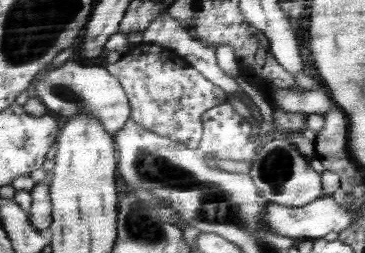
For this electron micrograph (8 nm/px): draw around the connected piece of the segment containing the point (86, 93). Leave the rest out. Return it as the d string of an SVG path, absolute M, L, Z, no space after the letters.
M76 56L53 70L40 72L29 91L30 95L37 97L45 105L48 112L67 118L88 113L100 119L105 130L111 134L122 131L127 125L128 118L131 118L130 100L119 79L108 72L107 68L81 65Z

